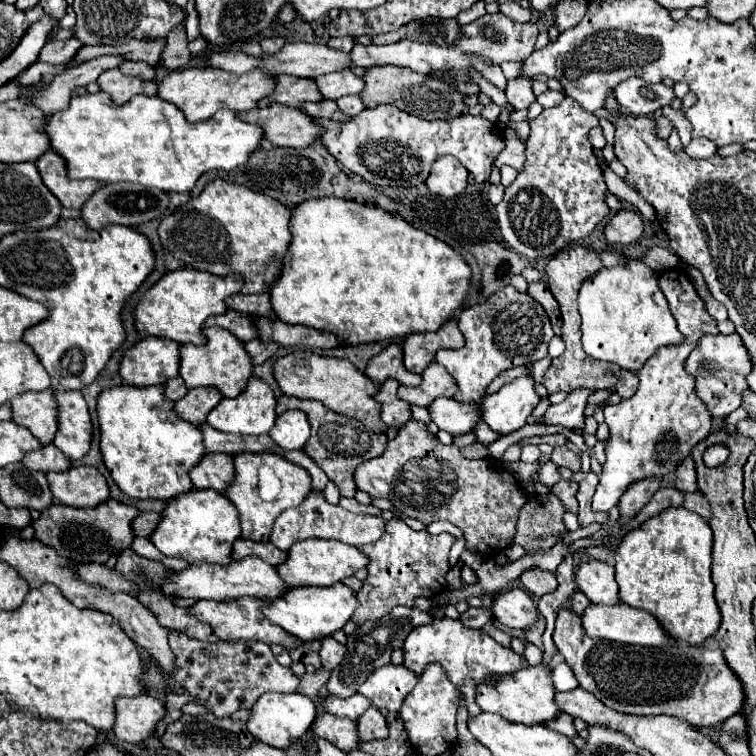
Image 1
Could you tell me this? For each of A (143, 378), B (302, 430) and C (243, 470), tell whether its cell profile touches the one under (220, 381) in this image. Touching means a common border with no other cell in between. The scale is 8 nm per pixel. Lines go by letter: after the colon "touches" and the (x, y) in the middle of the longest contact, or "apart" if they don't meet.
A: touches (180, 359)
B: apart
C: apart

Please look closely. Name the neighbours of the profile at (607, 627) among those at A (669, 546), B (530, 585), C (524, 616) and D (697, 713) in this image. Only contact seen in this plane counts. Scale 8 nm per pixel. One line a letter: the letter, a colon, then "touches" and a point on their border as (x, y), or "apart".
A: touches (653, 618)
B: apart
C: apart
D: touches (620, 641)

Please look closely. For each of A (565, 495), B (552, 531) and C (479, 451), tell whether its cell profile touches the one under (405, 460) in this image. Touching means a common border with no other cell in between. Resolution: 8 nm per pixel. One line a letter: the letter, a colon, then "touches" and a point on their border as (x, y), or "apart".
A: apart
B: touches (517, 521)
C: touches (470, 458)

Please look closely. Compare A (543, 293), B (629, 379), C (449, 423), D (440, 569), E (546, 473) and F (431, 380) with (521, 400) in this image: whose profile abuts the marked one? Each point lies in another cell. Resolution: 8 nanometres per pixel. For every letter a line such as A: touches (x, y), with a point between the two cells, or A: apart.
A: apart
B: apart
C: touches (480, 411)
D: apart
E: apart
F: apart

